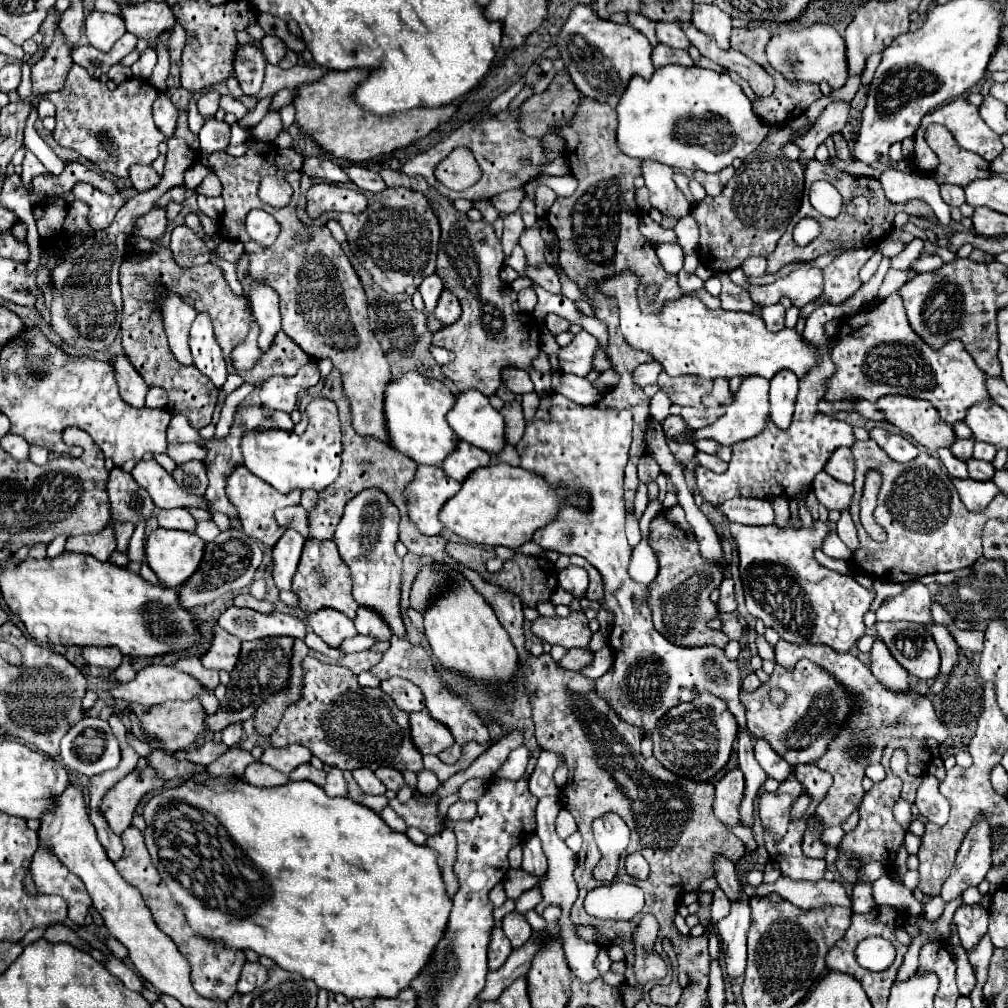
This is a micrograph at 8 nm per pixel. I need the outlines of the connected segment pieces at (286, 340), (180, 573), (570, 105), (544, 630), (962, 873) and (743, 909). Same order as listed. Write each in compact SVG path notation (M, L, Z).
M279 330L275 334L275 340L271 342L269 348L271 350L265 356L261 356L259 364L251 372L239 372L239 376L245 382L261 384L263 380L267 380L273 374L293 376L303 364L307 364L311 360L299 346L293 344L293 340L283 330Z
M157 528L145 538L145 560L163 588L179 586L201 562L205 542L197 534Z
M561 70L547 92L527 98L519 110L519 130L527 136L541 138L555 124L569 122L579 104L579 90L573 86L567 70Z
M583 610L571 612L567 618L543 618L539 616L533 626L533 634L543 638L549 644L559 644L563 648L587 648L591 642L591 630L589 630L589 620Z
M977 818L975 824L965 834L951 876L941 888L945 902L965 892L969 886L977 886L991 868L991 826L987 820Z
M745 888L739 890L739 900L731 902L731 912L717 922L721 938L721 952L725 956L725 970L729 978L739 978L747 962L747 932L751 928L751 906Z

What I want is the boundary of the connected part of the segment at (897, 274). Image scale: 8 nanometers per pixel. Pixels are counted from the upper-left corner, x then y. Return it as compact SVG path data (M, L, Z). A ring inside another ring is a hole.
M889 270L879 292L877 292L877 298L883 298L883 296L889 296L891 292L899 290L901 284L905 284L909 278L909 270Z

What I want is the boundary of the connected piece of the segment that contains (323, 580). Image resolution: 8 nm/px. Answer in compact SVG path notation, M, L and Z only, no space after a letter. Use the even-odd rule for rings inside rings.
M309 538L305 542L299 568L293 576L293 592L299 596L301 610L319 610L319 608L335 608L349 618L355 618L355 612L359 604L355 604L351 596L351 572L347 572L347 566L343 564L337 546L333 540L313 540Z

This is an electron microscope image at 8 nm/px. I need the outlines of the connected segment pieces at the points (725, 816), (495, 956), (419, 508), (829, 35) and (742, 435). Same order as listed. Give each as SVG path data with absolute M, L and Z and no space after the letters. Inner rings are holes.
M733 768L715 784L715 802L713 802L715 816L723 824L737 826L739 824L737 806L741 798L743 798L743 772L739 768Z
M495 926L491 930L491 942L489 942L489 970L497 970L507 960L511 950L513 950L511 942L503 934L503 930Z
M419 466L415 478L407 484L403 498L407 504L409 520L423 534L439 534L439 508L459 492L461 484L451 480L441 466Z
M813 24L807 28L781 26L773 32L767 44L767 60L773 70L783 74L789 82L827 82L831 88L841 88L847 80L845 44L839 32L829 24Z
M743 376L741 378L741 386L733 394L733 400L731 400L727 412L715 424L711 424L707 428L701 428L701 430L695 430L691 434L675 436L675 440L679 440L679 442L695 442L695 440L701 440L701 438L715 438L717 442L729 446L733 442L747 440L747 438L755 436L755 434L759 434L763 430L765 422L767 422L767 416L769 416L767 392L769 392L769 380L765 380L763 376Z

